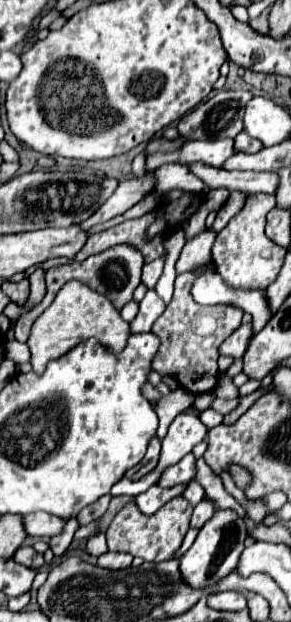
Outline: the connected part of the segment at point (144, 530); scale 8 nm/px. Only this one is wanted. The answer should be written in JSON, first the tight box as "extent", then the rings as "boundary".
{"extent":[107,496,193,562],"boundary":[[[181,496],[169,500],[159,512],[153,516],[143,516],[135,510],[135,502],[129,502],[109,524],[107,528],[107,546],[111,552],[129,552],[131,556],[139,556],[145,562],[163,562],[169,560],[177,548],[181,546],[191,520],[193,506]]]}

